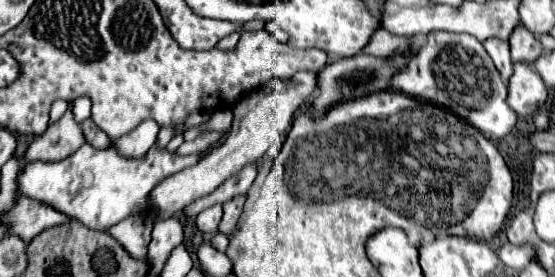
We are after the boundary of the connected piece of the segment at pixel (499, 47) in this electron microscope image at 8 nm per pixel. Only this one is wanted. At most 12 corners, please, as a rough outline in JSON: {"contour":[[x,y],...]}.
{"contour":[[485,40],[487,54],[491,56],[501,80],[513,74],[509,58],[509,42]]}

